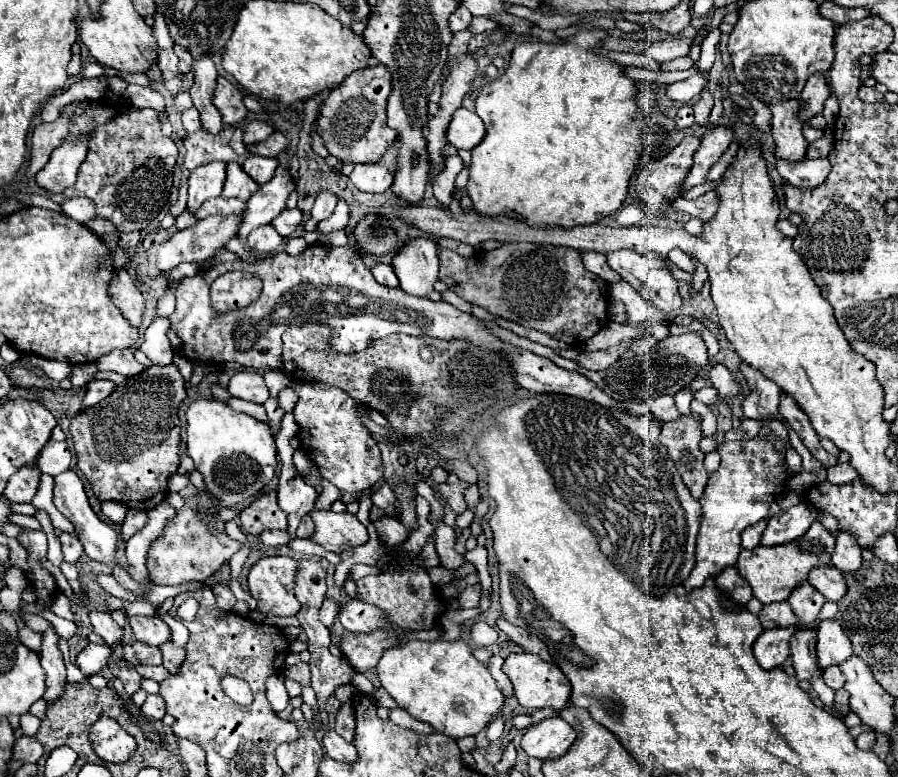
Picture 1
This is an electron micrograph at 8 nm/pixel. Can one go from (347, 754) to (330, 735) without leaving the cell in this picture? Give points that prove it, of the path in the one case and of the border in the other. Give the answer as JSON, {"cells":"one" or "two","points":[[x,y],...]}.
{"cells":"one","points":[[339,744]]}

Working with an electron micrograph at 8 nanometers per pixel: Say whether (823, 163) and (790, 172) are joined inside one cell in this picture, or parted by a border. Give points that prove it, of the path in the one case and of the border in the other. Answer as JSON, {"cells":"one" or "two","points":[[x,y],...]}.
{"cells":"one","points":[[807,171]]}

